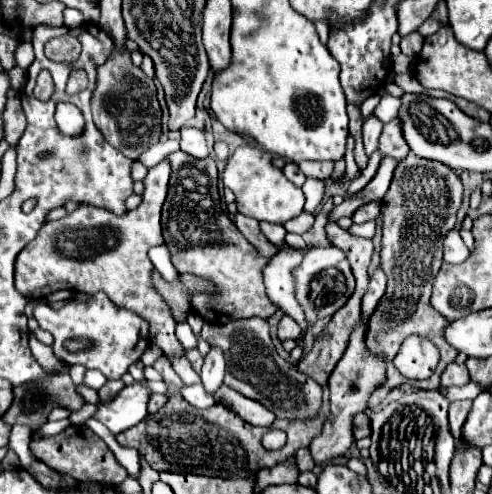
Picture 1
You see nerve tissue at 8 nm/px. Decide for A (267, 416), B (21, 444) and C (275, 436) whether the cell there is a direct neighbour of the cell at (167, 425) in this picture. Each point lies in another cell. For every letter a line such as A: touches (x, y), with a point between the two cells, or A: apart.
A: touches (241, 417)
B: apart
C: touches (263, 446)

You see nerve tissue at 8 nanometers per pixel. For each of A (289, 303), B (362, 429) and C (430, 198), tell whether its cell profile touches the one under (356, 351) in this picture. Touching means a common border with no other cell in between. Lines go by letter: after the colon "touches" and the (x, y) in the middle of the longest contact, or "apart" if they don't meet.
A: apart
B: touches (353, 424)
C: touches (365, 335)

